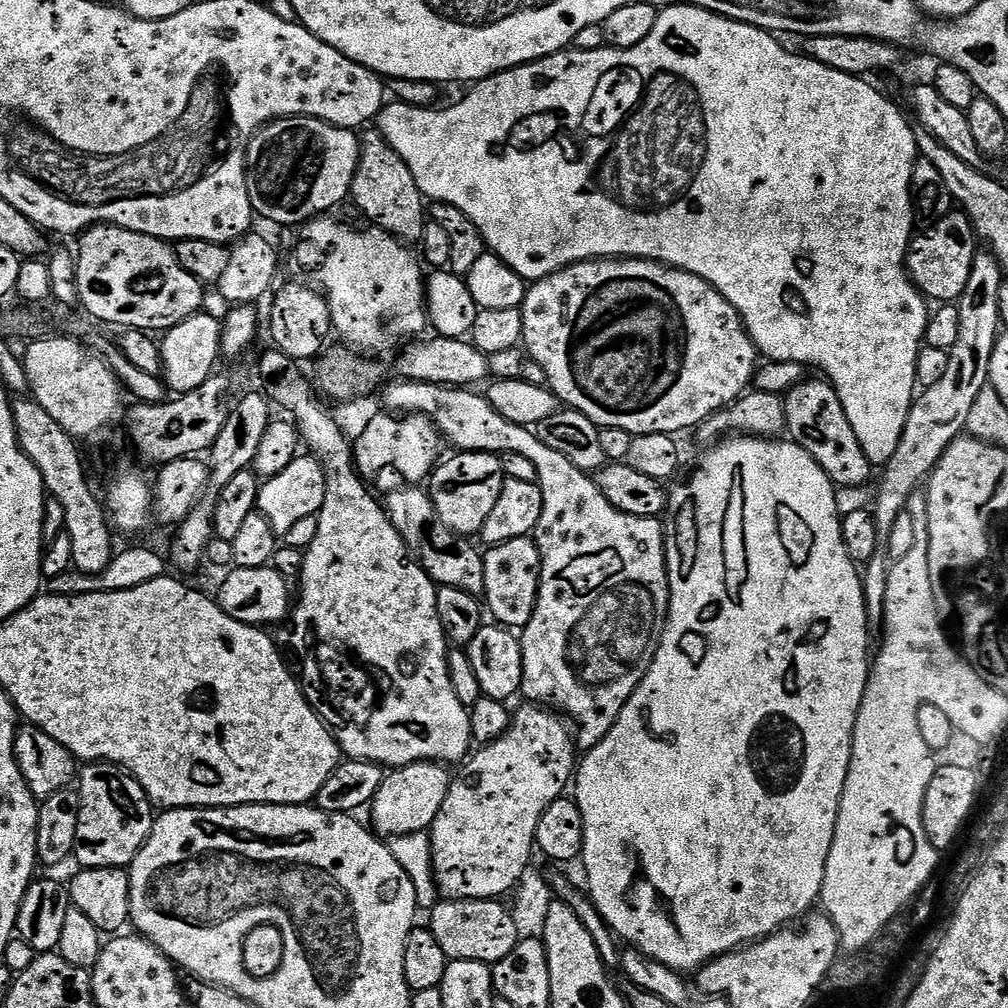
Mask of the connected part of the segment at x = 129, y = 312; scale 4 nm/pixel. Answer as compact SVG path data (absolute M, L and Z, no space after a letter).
M116 224L95 225L87 229L79 240L80 252L75 253L79 303L94 317L100 318L104 326L117 324L120 330L137 328L149 334L163 334L205 307L205 285L190 274L182 262L178 262L175 251L165 241L119 228Z

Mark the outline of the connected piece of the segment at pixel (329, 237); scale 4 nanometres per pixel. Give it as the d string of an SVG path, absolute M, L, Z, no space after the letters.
M332 214L318 216L315 220L307 221L299 229L301 232L300 241L296 244L296 264L312 272L313 278L317 280L315 283L330 306L335 335L340 335L345 345L369 358L385 358L384 356L390 355L391 352L399 353L405 342L423 337L424 327L427 329L430 324L426 273L423 272L425 269L417 253L412 253L408 249L411 247L405 241L398 240L389 232L375 226L351 228L334 217Z

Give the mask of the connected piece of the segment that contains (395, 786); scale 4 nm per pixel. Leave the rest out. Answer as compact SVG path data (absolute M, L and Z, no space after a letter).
M419 760L417 764L408 764L404 768L391 769L372 799L371 827L384 838L428 832L434 818L438 818L438 810L442 810L442 802L446 802L452 778L453 773L443 763L427 760Z

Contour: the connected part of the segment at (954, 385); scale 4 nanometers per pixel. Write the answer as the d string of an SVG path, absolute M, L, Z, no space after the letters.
M984 250L977 254L970 270L970 282L966 282L966 290L958 301L958 338L948 351L946 374L942 374L942 379L935 386L923 389L918 398L913 399L898 450L894 450L894 458L883 465L880 486L874 490L874 503L870 511L882 534L891 530L898 514L905 512L907 500L918 492L932 475L942 454L965 431L973 403L977 401L982 388L990 384L990 358L1002 331L998 290L1005 283L1005 269L1000 267L999 260L991 251Z

